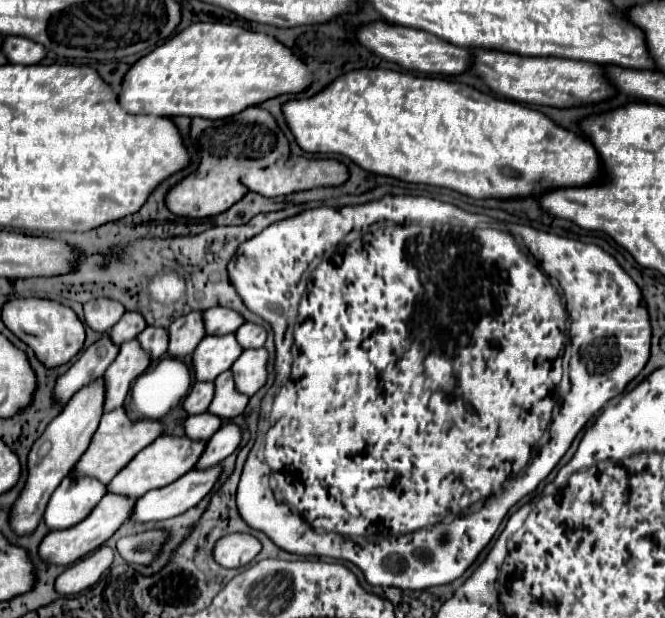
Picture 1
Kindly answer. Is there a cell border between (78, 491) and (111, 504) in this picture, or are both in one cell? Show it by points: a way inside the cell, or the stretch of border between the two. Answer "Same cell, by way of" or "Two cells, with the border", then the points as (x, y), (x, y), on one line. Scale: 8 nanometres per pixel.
Two cells, with the border (49, 531), (71, 529), (74, 525), (79, 525), (80, 521), (84, 521), (96, 508), (96, 505), (100, 504), (100, 501), (107, 493)

